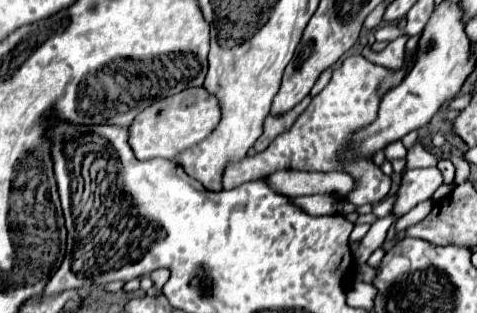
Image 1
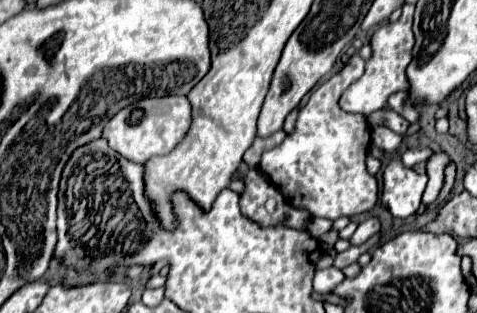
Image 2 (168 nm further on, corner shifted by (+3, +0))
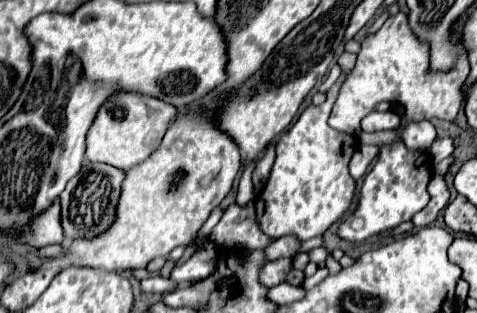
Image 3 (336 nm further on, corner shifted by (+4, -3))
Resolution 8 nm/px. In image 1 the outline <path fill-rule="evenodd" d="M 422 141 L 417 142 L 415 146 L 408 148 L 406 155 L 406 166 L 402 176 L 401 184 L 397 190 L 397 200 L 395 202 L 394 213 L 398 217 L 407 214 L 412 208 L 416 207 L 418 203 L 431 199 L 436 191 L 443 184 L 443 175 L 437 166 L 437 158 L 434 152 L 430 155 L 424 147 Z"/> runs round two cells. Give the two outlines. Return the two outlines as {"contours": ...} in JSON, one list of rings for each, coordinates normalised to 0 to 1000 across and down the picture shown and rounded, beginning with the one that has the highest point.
{"contours":[[[[885,450],[874,454],[870,466],[855,473],[851,495],[851,530],[847,546],[872,537],[889,537],[901,530],[916,530],[916,505],[910,486],[901,495],[889,470]]],[[[918,530],[860,540],[847,546],[841,588],[832,607],[826,681],[834,693],[853,684],[876,649],[904,636],[929,588],[929,559]]]]}

